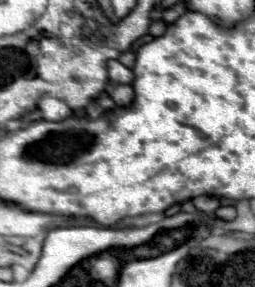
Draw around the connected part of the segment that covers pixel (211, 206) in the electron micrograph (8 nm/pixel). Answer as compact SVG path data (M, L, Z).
M199 196L192 200L195 207L202 212L214 212L220 207L220 201L213 196Z

